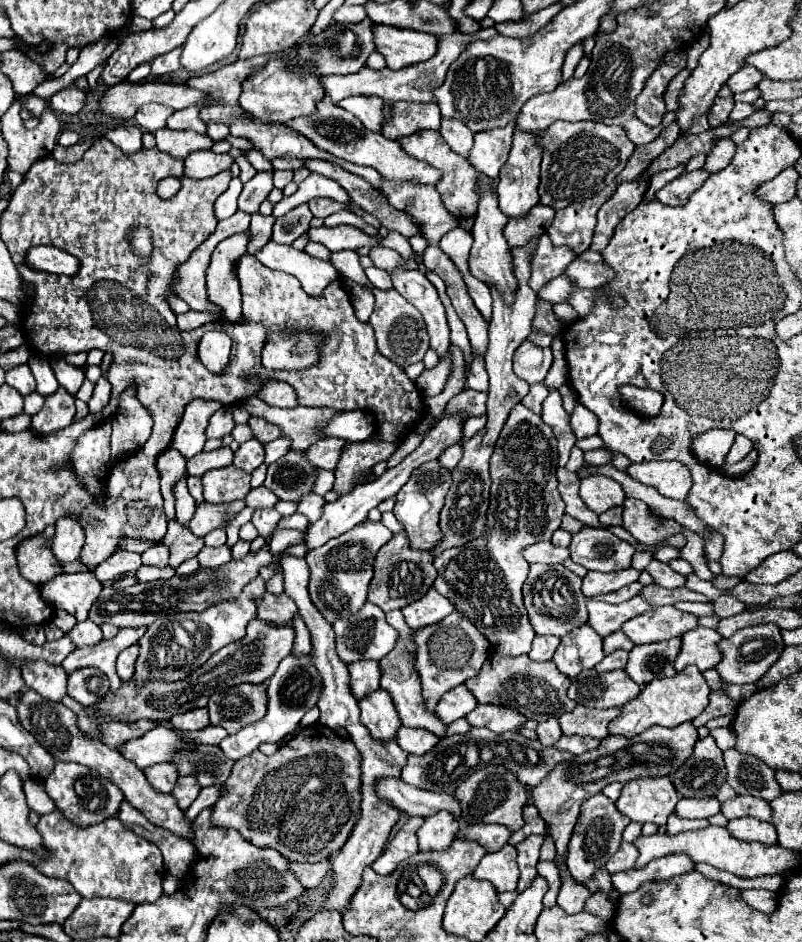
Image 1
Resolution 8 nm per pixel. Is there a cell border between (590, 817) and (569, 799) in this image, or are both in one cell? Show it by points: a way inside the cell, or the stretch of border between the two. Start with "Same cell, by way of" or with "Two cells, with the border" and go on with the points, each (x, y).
Two cells, with the border (583, 884), (578, 883), (571, 876), (565, 860), (568, 856), (569, 842), (583, 802), (595, 794), (602, 793)

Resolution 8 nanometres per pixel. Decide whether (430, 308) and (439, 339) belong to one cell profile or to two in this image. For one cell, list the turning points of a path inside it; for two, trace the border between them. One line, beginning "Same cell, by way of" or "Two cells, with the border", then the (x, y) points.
Same cell, by way of (441, 322)

